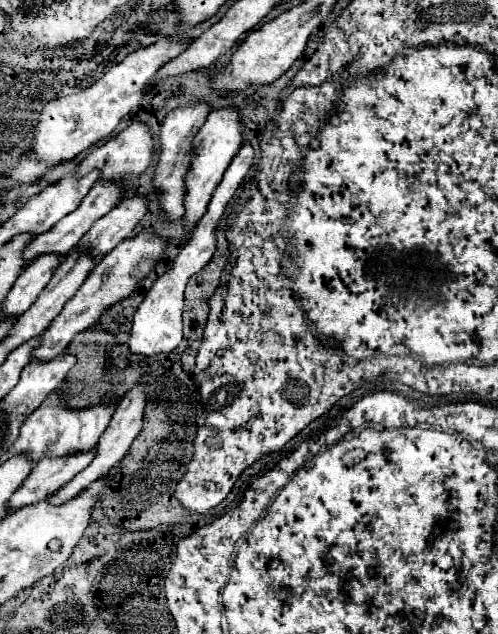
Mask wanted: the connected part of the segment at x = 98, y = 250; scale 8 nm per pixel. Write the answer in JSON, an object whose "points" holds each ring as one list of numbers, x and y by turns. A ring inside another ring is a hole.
{"points":[[132,194,124,198,122,204,118,204,118,208,110,210,98,220,98,224,90,228,90,232,86,232,86,236,80,240,80,244,76,244,76,248,90,248,94,256,110,252,136,228,136,224,146,216,146,212,146,196]]}

